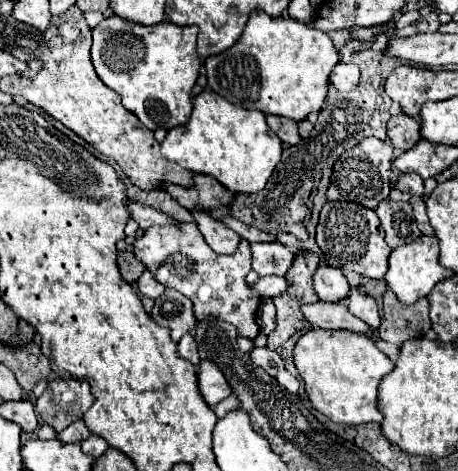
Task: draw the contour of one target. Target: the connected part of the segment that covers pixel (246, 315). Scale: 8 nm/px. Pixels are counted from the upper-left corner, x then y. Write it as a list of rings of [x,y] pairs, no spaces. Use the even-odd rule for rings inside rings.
[[[196,223],[182,225],[154,225],[134,243],[134,253],[154,273],[154,277],[168,289],[176,289],[194,303],[196,317],[218,317],[232,323],[238,335],[254,339],[260,329],[256,323],[256,311],[262,297],[246,283],[250,271],[250,243],[240,241],[232,255],[218,255],[206,247]]]

